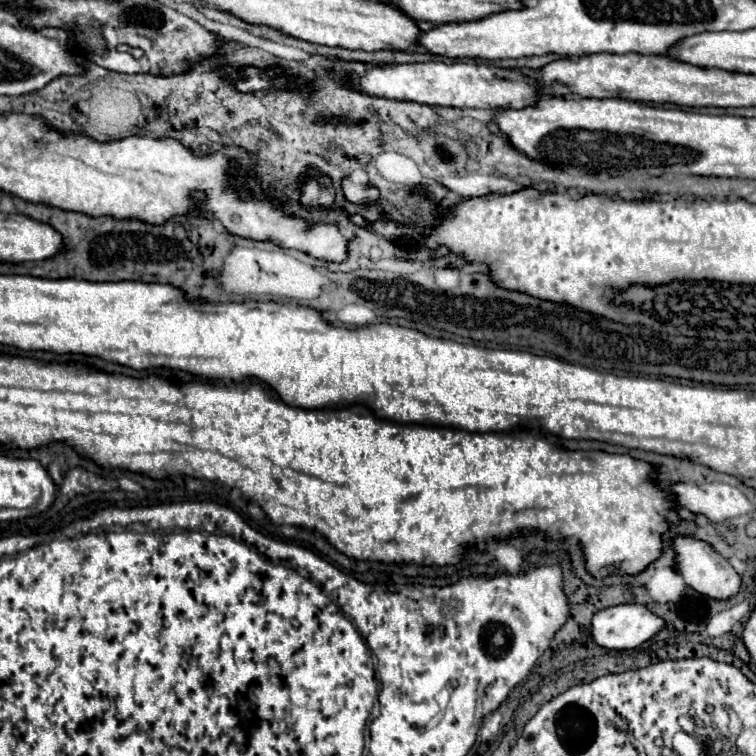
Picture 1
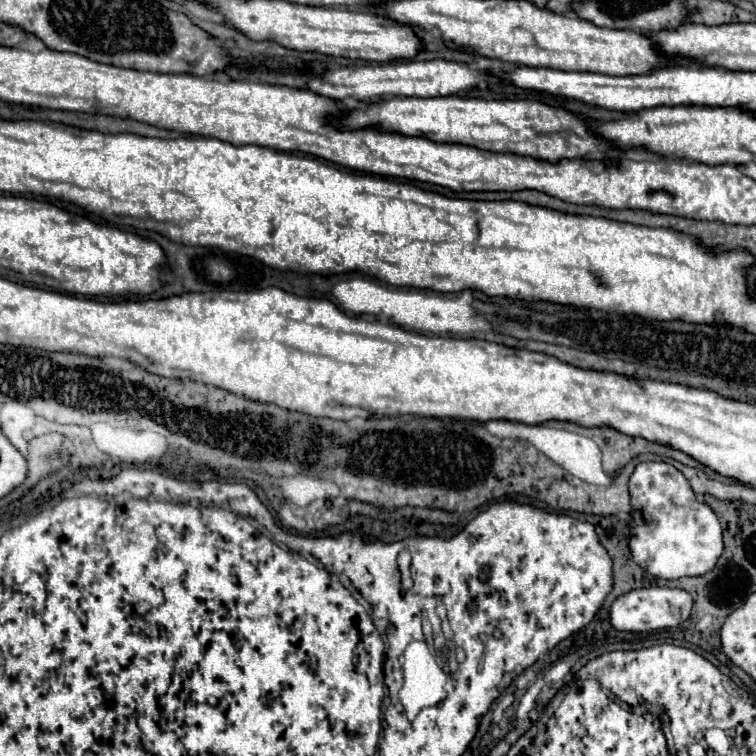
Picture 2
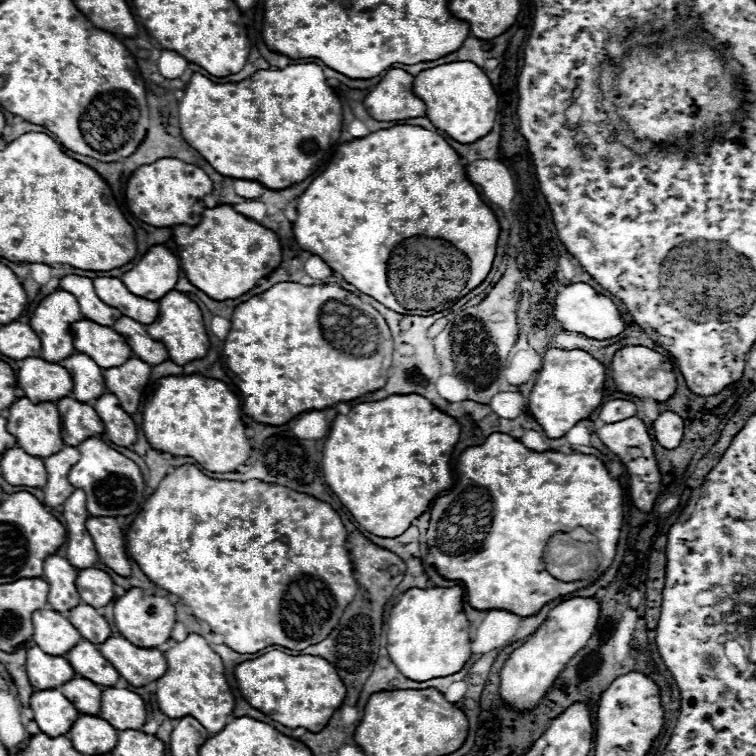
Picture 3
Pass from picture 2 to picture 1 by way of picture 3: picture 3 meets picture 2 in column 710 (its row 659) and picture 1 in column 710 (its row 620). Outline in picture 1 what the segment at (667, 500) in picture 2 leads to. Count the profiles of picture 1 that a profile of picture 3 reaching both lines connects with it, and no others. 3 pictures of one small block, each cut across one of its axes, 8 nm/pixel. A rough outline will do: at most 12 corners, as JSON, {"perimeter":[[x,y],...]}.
{"perimeter":[[674,536],[676,572],[696,592],[726,600],[738,572],[708,542]]}

